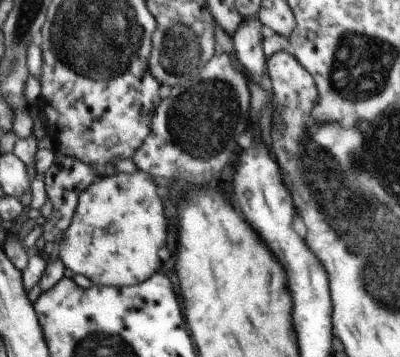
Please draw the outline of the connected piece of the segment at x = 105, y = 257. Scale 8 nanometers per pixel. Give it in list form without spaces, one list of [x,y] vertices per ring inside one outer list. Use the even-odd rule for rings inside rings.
[[[136,170],[132,173],[115,173],[95,181],[79,197],[71,226],[59,246],[59,258],[74,274],[83,274],[95,285],[128,287],[144,283],[159,268],[157,250],[165,240],[163,206],[155,192],[149,174]]]

